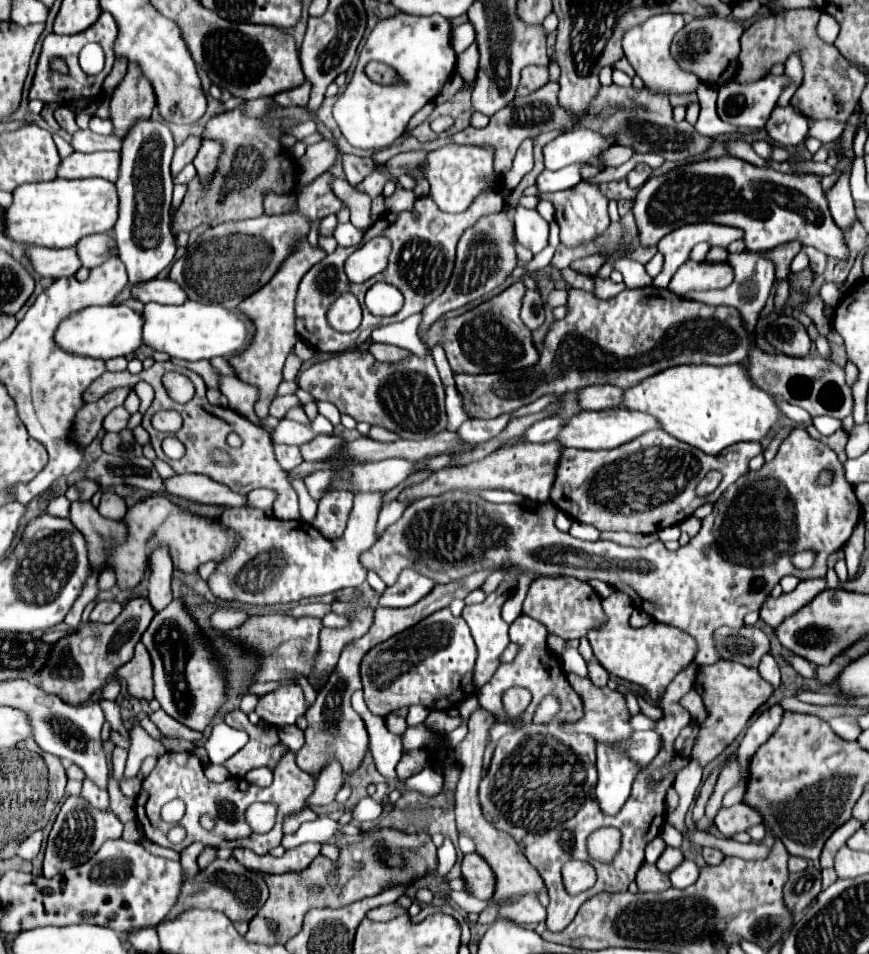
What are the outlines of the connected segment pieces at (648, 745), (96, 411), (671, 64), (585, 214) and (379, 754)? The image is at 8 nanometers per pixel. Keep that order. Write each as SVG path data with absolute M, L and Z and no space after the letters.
M636 731L632 739L620 743L620 747L608 747L608 745L598 745L596 755L598 755L598 785L596 785L596 799L600 805L600 811L604 815L616 815L624 801L630 795L632 781L638 773L636 763L650 763L662 749L664 741L656 731Z
M120 387L120 389L112 389L110 393L106 393L102 399L98 399L96 403L88 403L84 405L84 409L80 409L80 413L76 415L74 421L74 441L78 445L90 445L92 439L96 437L96 433L102 427L104 417L118 405L124 403L124 399L128 396L131 389L129 387Z
M662 13L656 17L650 17L648 21L634 25L632 29L628 29L622 37L622 47L624 47L624 55L630 61L630 65L634 67L636 75L644 79L644 85L656 91L664 91L664 93L688 93L694 91L700 85L700 79L686 71L680 69L680 65L676 65L676 57L672 57L672 37L684 27L684 19L682 15L676 13Z
M578 183L572 189L566 191L558 191L558 193L544 193L542 199L552 201L554 209L556 209L556 221L560 225L560 239L562 245L566 247L578 247L578 245L586 245L592 243L596 237L600 237L608 225L610 225L610 217L608 217L608 199L598 191L598 185L590 185L590 183Z
M362 691L352 695L352 707L358 711L362 721L366 723L370 735L370 753L374 757L374 765L380 775L394 781L396 779L396 763L402 757L402 739L390 733L384 725L384 717L376 717L368 711L362 699Z

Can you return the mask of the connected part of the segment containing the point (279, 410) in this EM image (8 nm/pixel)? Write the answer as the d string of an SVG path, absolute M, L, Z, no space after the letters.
M284 395L284 397L276 397L269 407L269 414L272 414L276 418L282 419L288 409L292 408L292 405L298 405L300 401L294 397L294 395Z

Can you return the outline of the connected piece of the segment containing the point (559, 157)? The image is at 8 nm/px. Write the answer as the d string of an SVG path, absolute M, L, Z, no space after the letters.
M578 127L544 145L544 165L550 171L558 171L572 163L588 163L604 171L606 165L602 165L600 155L612 145L616 145L612 137L602 137L590 127Z

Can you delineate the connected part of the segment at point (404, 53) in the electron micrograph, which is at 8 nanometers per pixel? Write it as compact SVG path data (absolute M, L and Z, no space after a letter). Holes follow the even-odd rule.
M398 13L390 19L382 19L370 33L354 71L354 77L346 85L344 93L334 105L334 119L352 147L360 149L382 149L390 147L402 137L408 121L440 93L448 77L456 67L456 53L450 45L452 25L446 17L430 15L416 17ZM368 61L382 61L392 65L404 83L400 85L378 85L364 73Z

